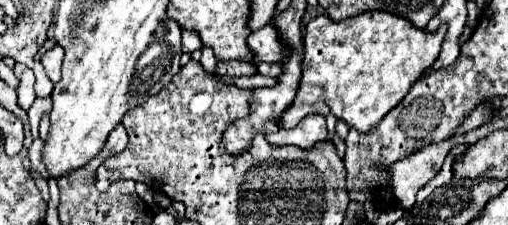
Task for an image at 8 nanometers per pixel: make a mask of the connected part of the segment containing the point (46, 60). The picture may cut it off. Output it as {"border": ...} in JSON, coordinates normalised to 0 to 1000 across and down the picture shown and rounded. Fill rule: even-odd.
{"border":[[[110,196],[102,222],[94,222],[87,249],[83,249],[83,284],[87,284],[87,302],[91,302],[91,329],[94,329],[94,347],[110,373],[110,364],[118,364],[118,311],[122,311],[122,267],[126,267],[126,213],[118,204],[118,196]]]}

